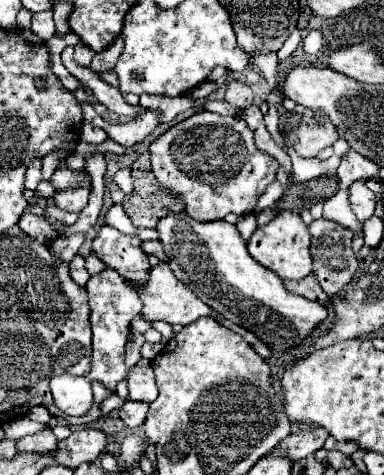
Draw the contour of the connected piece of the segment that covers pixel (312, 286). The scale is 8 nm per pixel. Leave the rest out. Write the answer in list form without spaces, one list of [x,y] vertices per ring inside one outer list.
[[[313,272],[303,280],[297,280],[297,282],[295,280],[285,280],[283,284],[285,284],[287,292],[291,292],[291,294],[299,294],[299,296],[305,296],[309,300],[317,300],[325,306],[331,304],[331,298],[321,290],[321,286],[317,282],[317,276]]]

